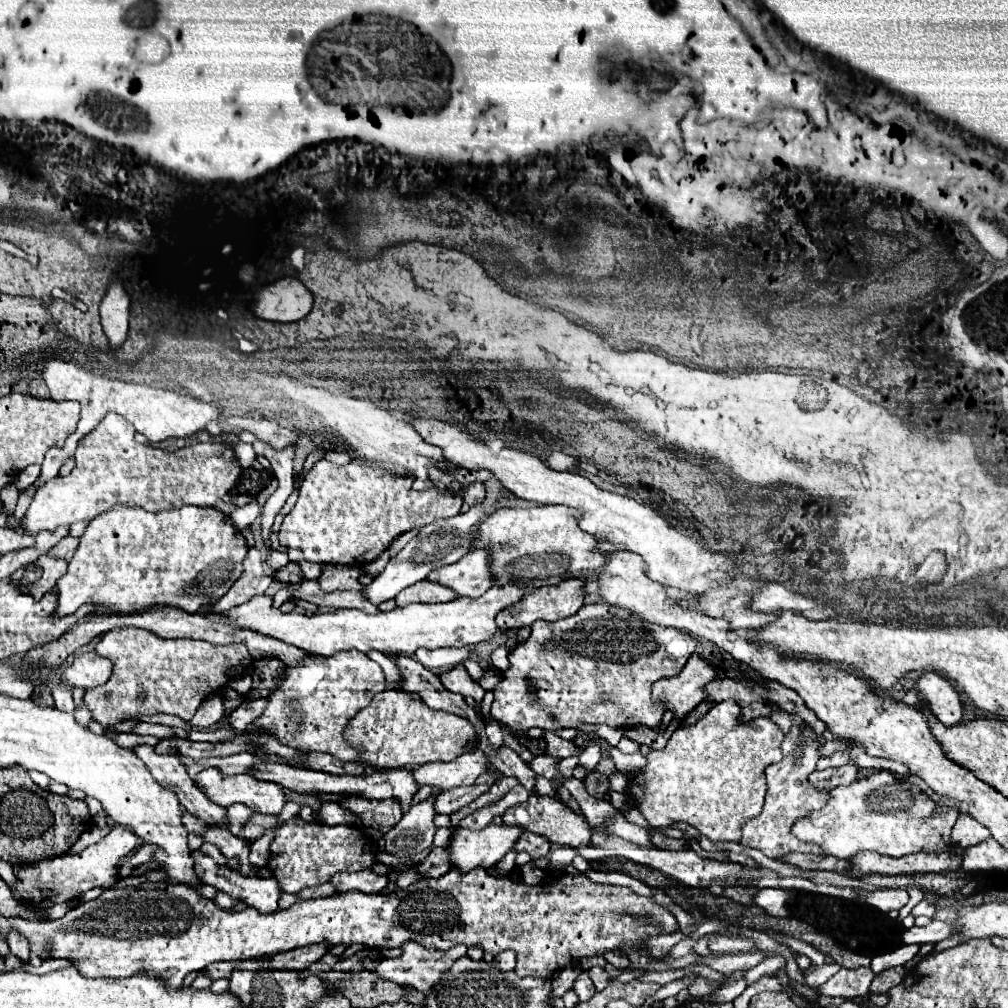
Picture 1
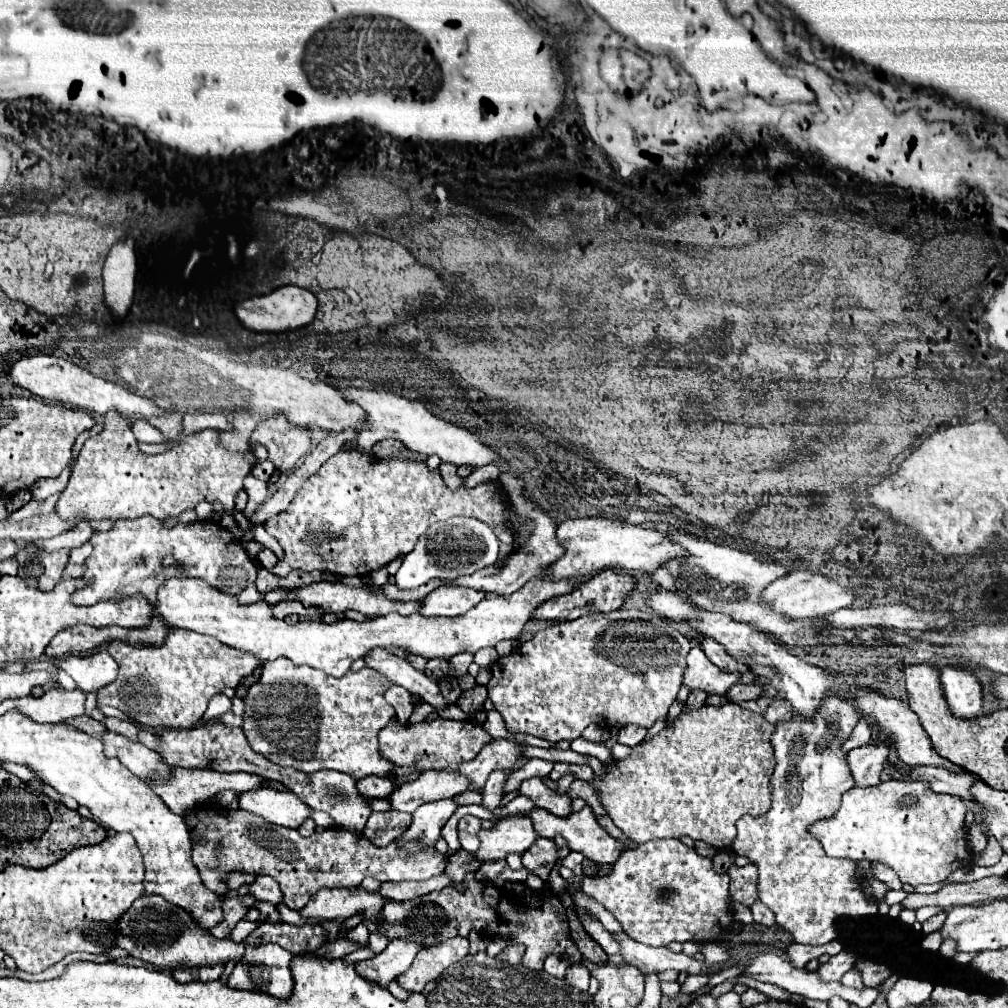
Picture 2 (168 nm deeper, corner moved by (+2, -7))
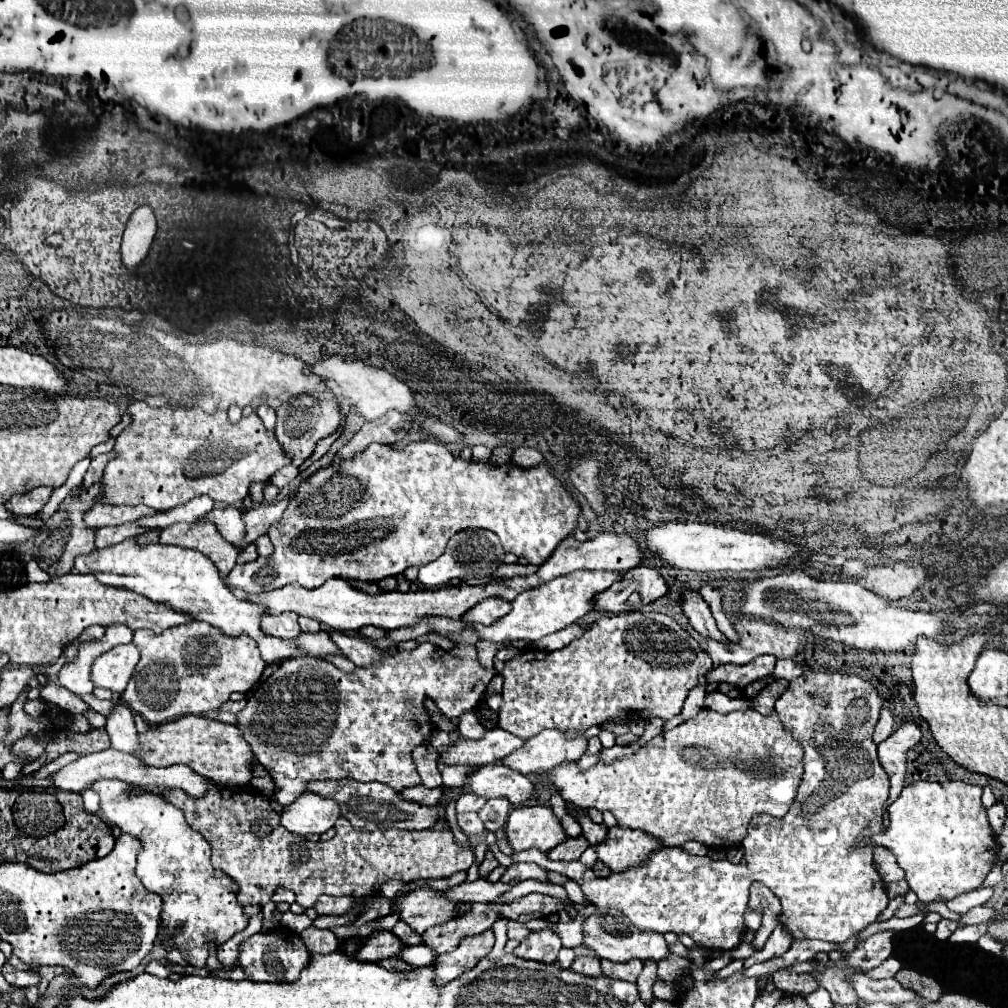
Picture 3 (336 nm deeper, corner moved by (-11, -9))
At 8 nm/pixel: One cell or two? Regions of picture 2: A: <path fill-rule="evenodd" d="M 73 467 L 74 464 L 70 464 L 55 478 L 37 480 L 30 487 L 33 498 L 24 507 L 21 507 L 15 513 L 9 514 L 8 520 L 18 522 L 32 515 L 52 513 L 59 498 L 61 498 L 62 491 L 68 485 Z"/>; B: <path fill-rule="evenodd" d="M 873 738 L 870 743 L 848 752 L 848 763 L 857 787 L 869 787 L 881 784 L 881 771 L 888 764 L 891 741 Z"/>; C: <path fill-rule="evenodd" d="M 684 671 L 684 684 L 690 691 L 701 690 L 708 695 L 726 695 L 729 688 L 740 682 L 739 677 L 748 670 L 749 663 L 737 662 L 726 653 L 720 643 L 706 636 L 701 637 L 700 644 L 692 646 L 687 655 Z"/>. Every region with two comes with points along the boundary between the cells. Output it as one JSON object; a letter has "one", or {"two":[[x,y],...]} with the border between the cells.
{"A":{"two":[[61,492],[51,494],[44,499],[32,499]]},"B":"one","C":{"two":[[700,644],[704,654],[721,669],[728,672],[738,671],[742,673]]}}

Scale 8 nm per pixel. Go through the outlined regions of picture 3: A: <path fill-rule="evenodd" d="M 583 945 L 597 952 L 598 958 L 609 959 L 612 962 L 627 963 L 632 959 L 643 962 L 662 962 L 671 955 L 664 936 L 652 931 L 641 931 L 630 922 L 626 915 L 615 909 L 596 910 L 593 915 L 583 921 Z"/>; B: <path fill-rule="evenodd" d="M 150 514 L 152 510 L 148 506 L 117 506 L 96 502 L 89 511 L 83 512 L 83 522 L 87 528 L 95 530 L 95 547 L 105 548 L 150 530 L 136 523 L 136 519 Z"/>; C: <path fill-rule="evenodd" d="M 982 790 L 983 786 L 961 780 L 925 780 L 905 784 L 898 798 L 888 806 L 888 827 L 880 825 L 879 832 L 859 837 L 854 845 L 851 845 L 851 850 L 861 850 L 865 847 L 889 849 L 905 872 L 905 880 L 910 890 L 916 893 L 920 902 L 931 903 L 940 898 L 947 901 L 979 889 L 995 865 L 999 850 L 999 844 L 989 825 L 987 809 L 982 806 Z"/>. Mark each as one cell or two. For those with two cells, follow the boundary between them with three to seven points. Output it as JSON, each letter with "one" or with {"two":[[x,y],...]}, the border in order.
{"A":"one","B":{"two":[[135,522],[130,521],[122,524],[100,526],[94,529]]},"C":"one"}

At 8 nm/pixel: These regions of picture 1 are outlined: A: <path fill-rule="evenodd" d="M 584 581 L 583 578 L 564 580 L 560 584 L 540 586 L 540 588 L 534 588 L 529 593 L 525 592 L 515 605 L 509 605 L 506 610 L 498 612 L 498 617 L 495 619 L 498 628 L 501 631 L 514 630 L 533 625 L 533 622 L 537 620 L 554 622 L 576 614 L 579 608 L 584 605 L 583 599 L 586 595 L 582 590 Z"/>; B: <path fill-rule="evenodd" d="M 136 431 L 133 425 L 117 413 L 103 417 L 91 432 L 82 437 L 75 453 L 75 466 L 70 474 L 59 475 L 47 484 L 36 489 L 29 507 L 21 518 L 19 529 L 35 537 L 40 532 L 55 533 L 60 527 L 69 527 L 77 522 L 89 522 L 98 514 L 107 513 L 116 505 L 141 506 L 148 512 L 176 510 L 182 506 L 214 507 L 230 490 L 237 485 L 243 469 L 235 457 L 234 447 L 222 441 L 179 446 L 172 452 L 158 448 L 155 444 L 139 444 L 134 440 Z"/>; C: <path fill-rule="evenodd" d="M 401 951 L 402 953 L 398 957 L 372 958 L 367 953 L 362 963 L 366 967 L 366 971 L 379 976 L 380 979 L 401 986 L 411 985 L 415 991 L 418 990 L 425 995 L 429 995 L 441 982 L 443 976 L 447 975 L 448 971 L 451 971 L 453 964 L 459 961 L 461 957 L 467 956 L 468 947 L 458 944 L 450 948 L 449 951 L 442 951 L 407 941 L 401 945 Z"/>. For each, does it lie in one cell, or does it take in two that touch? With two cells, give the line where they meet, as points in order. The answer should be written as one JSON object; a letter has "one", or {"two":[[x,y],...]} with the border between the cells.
{"A":"one","B":"one","C":"one"}

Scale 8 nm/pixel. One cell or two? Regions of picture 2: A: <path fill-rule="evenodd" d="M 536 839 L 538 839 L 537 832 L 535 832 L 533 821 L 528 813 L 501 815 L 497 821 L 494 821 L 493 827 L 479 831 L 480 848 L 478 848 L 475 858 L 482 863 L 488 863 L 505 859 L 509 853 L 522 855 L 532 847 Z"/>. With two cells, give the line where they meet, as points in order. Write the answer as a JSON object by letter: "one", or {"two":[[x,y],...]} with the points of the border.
{"A":"one"}

